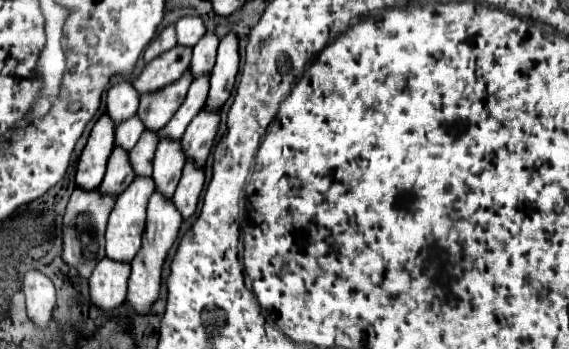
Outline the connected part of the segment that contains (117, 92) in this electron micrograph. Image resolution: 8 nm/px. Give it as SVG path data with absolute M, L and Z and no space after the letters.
M120 82L120 84L114 84L108 90L106 104L108 104L108 112L106 114L118 126L118 124L122 124L124 120L128 120L128 118L132 118L136 114L138 96L134 94L134 88L132 88L130 82Z

